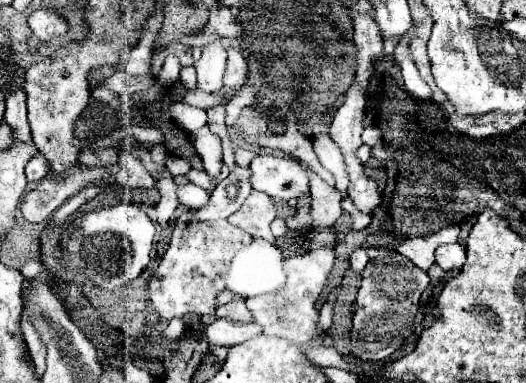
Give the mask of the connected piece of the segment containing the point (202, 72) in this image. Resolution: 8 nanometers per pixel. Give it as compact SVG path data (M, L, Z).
M220 40L206 44L202 48L202 58L194 64L198 70L198 80L194 90L218 92L222 88L222 76L226 68L226 50Z

